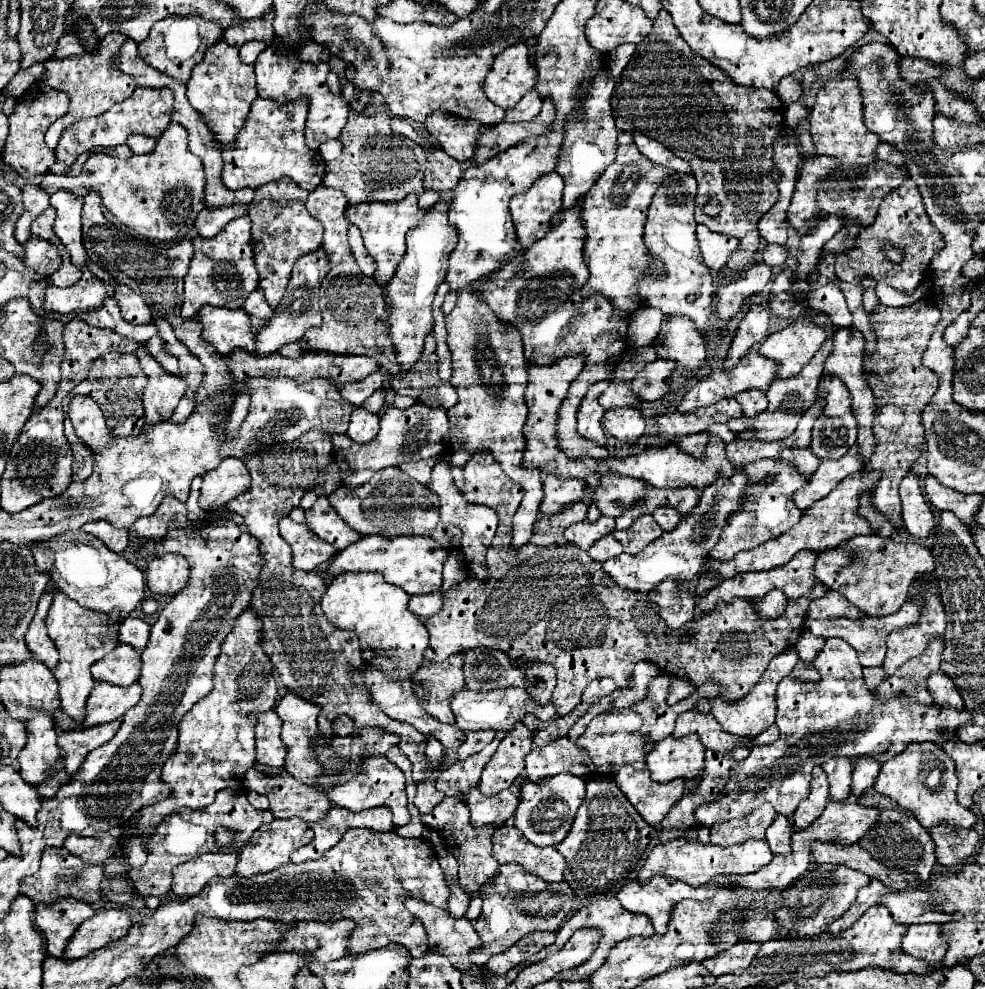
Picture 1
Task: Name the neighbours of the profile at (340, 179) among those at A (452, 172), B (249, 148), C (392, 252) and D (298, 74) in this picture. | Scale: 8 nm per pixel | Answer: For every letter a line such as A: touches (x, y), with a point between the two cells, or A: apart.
A: touches (424, 171)
B: touches (324, 172)
C: touches (385, 201)
D: touches (344, 125)

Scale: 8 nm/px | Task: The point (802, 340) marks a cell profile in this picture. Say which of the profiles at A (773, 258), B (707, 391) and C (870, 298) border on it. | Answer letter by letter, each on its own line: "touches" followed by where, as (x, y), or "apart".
A: apart
B: touches (768, 359)
C: apart

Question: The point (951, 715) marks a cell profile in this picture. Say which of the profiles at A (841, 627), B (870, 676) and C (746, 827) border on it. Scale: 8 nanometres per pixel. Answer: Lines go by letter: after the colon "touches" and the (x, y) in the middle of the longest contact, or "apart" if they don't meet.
A: touches (850, 646)
B: touches (865, 682)
C: touches (736, 818)

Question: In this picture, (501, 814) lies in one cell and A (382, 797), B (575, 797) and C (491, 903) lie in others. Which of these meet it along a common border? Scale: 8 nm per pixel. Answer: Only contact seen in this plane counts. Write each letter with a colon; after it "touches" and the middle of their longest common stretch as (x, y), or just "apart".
A: apart
B: touches (517, 806)
C: apart

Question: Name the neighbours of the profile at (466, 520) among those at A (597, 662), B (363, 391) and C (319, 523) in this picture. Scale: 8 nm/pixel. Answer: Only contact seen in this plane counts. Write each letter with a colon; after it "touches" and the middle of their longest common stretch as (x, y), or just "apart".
A: touches (492, 539)
B: apart
C: apart

